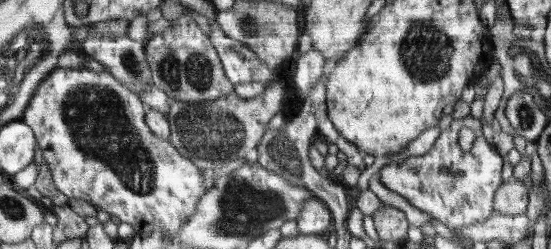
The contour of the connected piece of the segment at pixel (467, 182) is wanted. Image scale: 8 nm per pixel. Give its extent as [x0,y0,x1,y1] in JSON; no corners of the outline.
[377,115,505,229]

